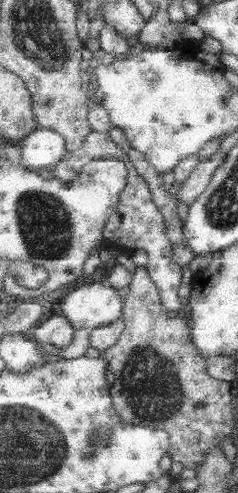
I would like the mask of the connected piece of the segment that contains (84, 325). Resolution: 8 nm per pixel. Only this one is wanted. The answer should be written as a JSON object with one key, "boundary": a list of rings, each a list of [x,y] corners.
{"boundary":[[[90,282],[64,298],[61,312],[75,330],[92,331],[122,318],[123,304],[118,289],[106,282]]]}

